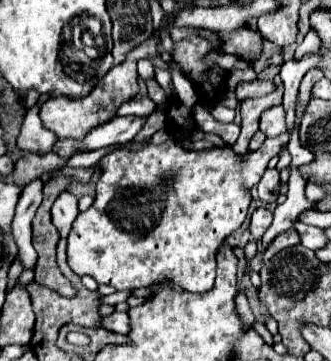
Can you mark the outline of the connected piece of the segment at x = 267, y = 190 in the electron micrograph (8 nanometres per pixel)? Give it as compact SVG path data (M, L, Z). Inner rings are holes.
M267 169L265 175L261 177L257 185L257 193L261 201L265 203L275 203L279 197L279 171L277 169Z

